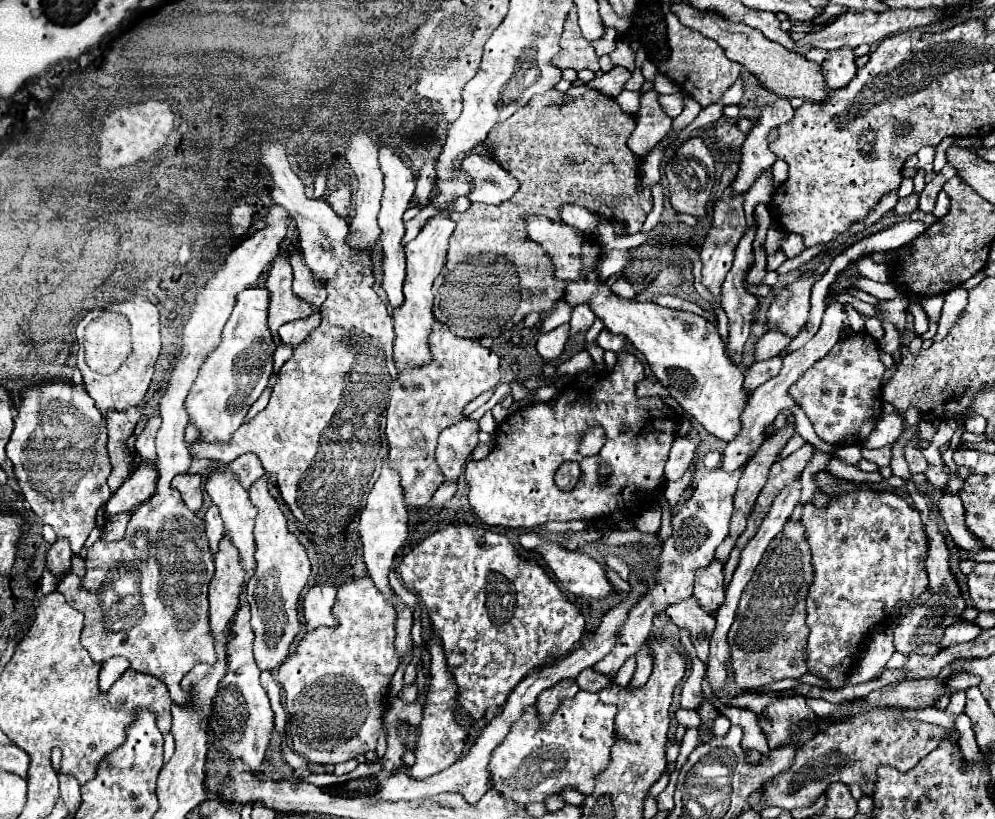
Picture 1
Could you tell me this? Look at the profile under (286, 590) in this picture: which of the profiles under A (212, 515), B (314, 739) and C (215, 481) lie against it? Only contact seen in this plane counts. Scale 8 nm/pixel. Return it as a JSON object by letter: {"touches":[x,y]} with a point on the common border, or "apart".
{"A":"apart","B":{"touches":[287,656]},"C":{"touches":[253,534]}}

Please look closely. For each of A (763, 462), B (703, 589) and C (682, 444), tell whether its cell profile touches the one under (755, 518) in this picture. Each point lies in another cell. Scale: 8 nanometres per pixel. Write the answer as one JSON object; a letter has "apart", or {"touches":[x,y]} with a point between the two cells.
{"A":{"touches":[751,511]},"B":{"touches":[723,575]},"C":"apart"}

